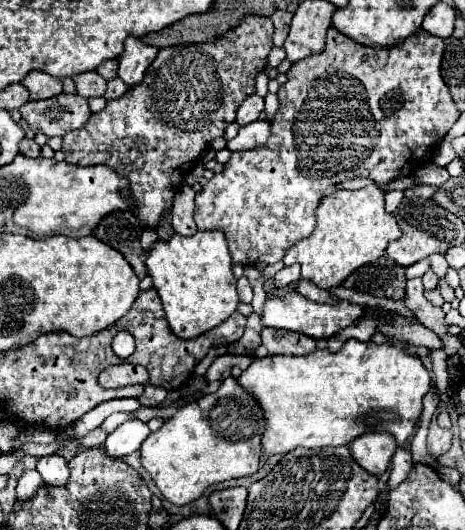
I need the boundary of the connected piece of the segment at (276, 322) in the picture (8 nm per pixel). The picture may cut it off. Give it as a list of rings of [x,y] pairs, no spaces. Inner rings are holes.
[[[289,292],[283,298],[269,298],[263,306],[263,326],[301,332],[301,334],[311,336],[315,340],[329,338],[329,336],[333,336],[335,332],[347,328],[349,324],[353,324],[359,318],[361,318],[359,306],[355,306],[347,300],[341,300],[337,304],[317,304],[317,302],[311,302],[311,300],[303,298],[297,292]]]

